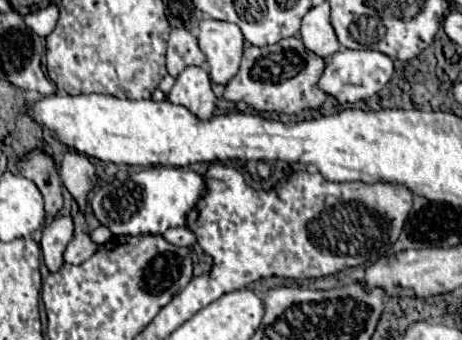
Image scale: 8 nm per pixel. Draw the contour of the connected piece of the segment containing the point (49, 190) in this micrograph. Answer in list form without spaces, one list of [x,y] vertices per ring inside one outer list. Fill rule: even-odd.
[[[31,151],[21,161],[21,173],[35,181],[39,187],[43,199],[45,199],[45,227],[55,219],[59,209],[63,207],[63,195],[61,195],[61,179],[55,171],[55,163],[49,155],[41,151]]]

